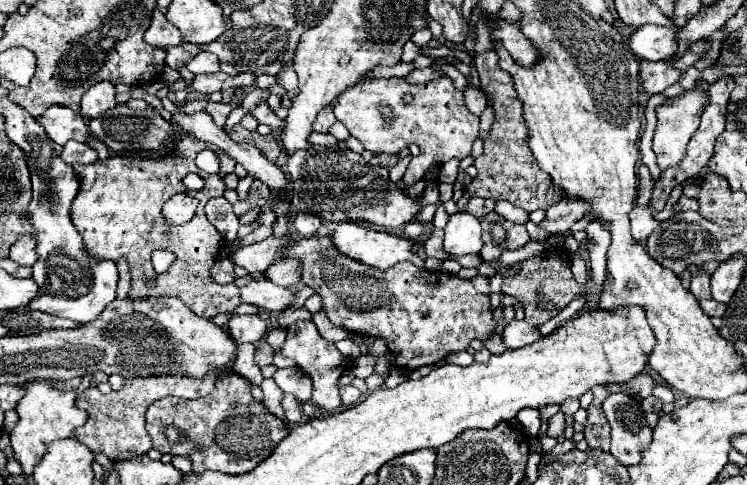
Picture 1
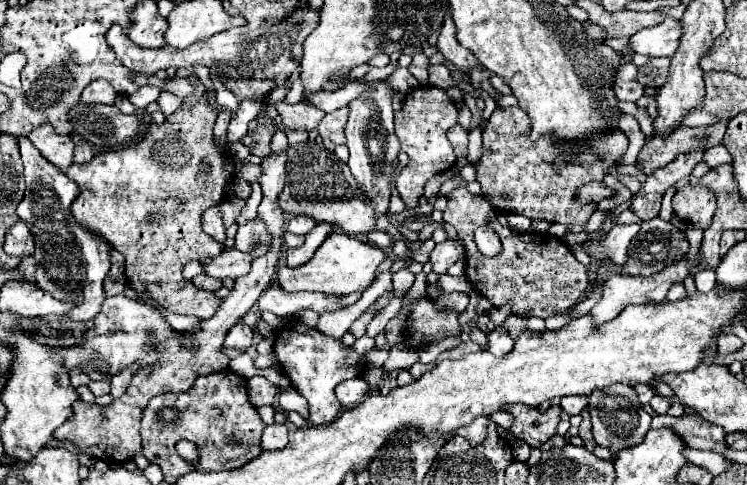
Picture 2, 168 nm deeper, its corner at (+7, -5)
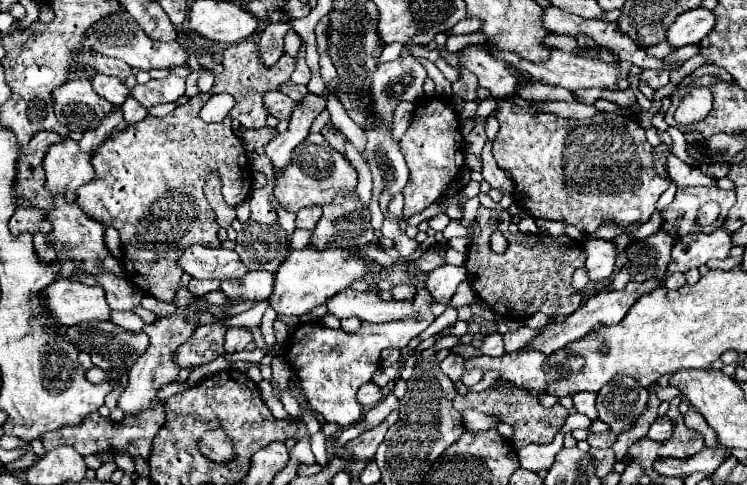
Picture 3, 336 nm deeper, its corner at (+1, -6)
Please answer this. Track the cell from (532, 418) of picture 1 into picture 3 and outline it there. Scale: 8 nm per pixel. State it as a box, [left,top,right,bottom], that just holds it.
[461,409,497,431]

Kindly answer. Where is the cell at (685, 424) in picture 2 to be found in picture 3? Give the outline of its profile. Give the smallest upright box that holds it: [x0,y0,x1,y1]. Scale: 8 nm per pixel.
[647,417,673,441]

